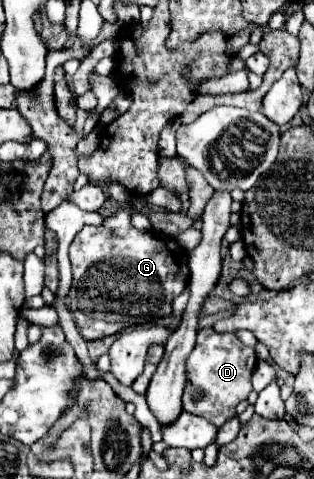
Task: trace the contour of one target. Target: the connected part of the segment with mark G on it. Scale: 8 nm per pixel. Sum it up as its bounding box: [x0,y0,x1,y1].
[68,211,190,339]

